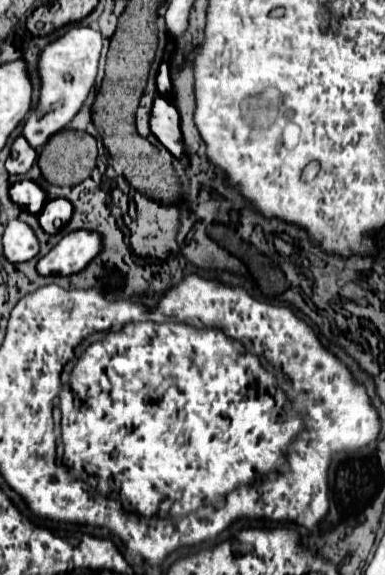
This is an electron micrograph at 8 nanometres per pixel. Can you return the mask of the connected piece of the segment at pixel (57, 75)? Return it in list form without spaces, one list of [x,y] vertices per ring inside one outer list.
[[[88,26],[70,28],[64,36],[56,38],[42,50],[38,58],[38,78],[40,78],[38,106],[34,112],[30,112],[22,128],[22,136],[34,150],[42,148],[50,136],[66,128],[68,122],[82,108],[96,80],[100,50],[102,50],[102,36],[100,32]]]

